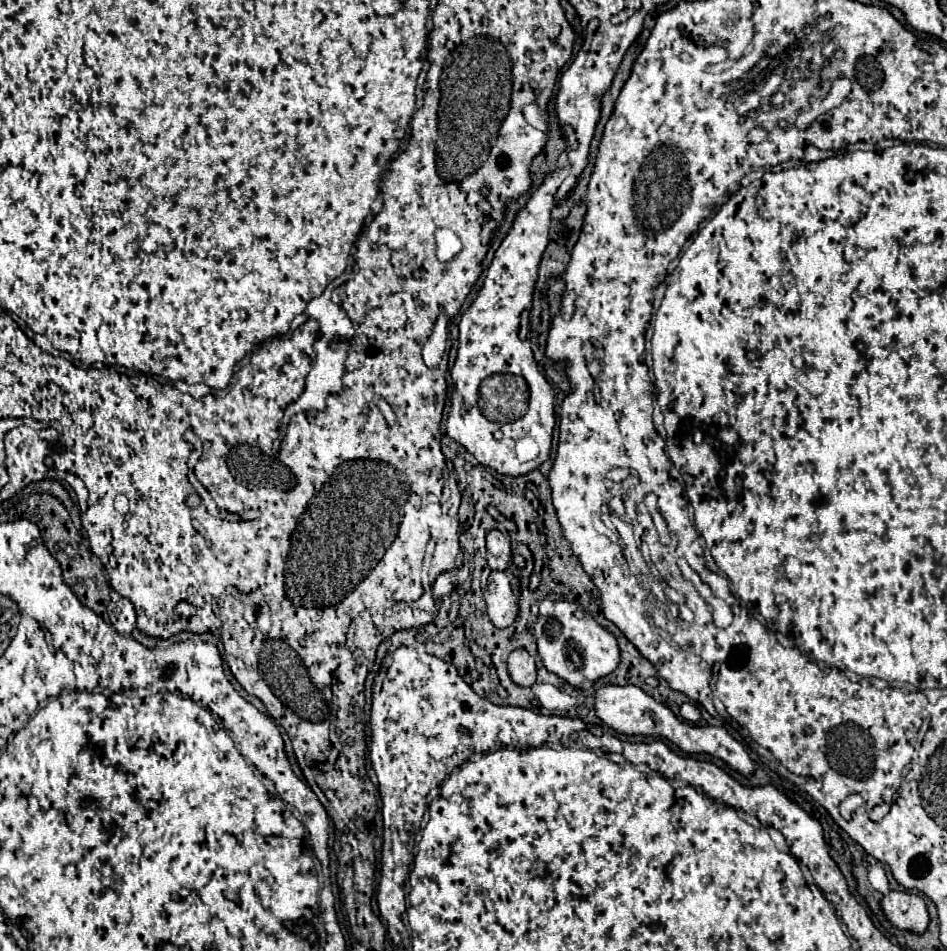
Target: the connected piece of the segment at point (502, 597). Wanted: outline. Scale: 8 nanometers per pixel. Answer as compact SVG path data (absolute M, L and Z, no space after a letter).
M491 572L485 602L487 602L487 616L497 628L507 628L515 622L517 598L511 590L511 578L507 572Z

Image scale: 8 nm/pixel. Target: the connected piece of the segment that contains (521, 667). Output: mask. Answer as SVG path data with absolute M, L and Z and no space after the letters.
M525 648L513 650L509 654L507 666L509 666L509 676L515 684L519 684L519 686L533 686L535 684L535 660Z

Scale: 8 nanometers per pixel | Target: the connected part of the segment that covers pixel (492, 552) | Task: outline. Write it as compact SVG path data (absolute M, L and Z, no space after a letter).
M499 530L487 534L487 564L491 570L505 570L513 554L509 536L503 536Z

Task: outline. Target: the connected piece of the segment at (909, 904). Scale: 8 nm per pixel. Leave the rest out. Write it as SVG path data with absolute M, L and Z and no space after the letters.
M891 890L881 898L881 908L887 920L899 930L923 934L929 926L929 912L925 900L917 894Z

